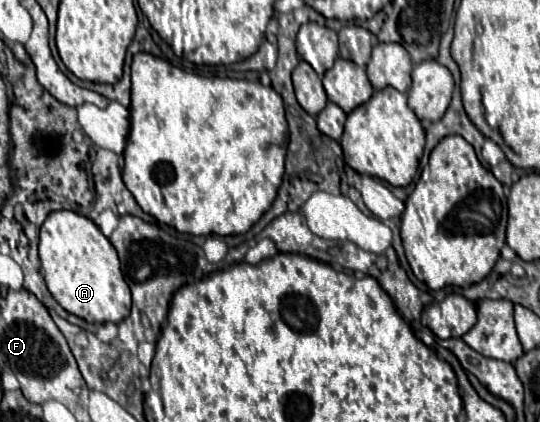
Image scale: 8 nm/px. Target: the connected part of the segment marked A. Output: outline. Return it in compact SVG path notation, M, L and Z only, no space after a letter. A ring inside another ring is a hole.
M53 211L39 231L39 261L55 301L87 323L119 323L129 315L131 291L123 279L119 257L109 239L89 219L73 211Z

